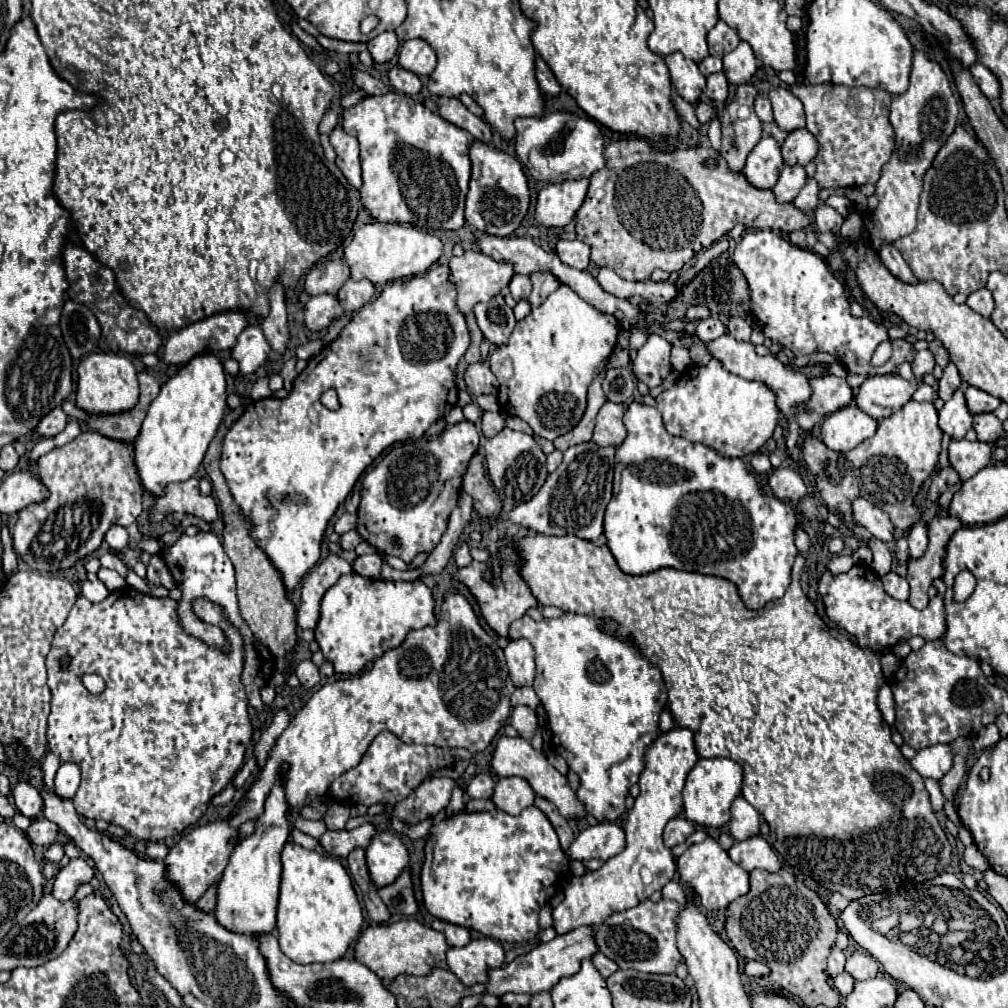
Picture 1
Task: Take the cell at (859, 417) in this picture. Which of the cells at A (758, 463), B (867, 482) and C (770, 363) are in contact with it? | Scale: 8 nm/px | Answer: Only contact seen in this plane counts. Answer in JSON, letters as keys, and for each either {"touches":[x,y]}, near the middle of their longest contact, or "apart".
{"A":"apart","B":{"touches":[848,449]},"C":"apart"}

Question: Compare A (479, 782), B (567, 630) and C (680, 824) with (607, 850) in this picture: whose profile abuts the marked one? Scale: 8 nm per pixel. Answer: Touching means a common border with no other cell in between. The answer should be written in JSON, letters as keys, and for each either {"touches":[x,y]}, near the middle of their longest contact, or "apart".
{"A":"apart","B":{"touches":[609,821]},"C":"apart"}

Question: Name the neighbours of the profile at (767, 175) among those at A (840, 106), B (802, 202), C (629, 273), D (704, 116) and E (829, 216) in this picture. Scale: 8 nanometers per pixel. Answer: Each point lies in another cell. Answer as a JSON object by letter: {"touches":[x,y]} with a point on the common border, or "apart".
{"A":"apart","B":"apart","C":{"touches":[754,185]},"D":"apart","E":"apart"}

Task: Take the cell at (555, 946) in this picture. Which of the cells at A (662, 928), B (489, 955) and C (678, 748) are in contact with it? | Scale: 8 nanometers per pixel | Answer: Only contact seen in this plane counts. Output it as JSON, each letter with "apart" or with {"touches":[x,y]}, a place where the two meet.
{"A":{"touches":[595,939]},"B":{"touches":[492,969]},"C":{"touches":[575,928]}}

